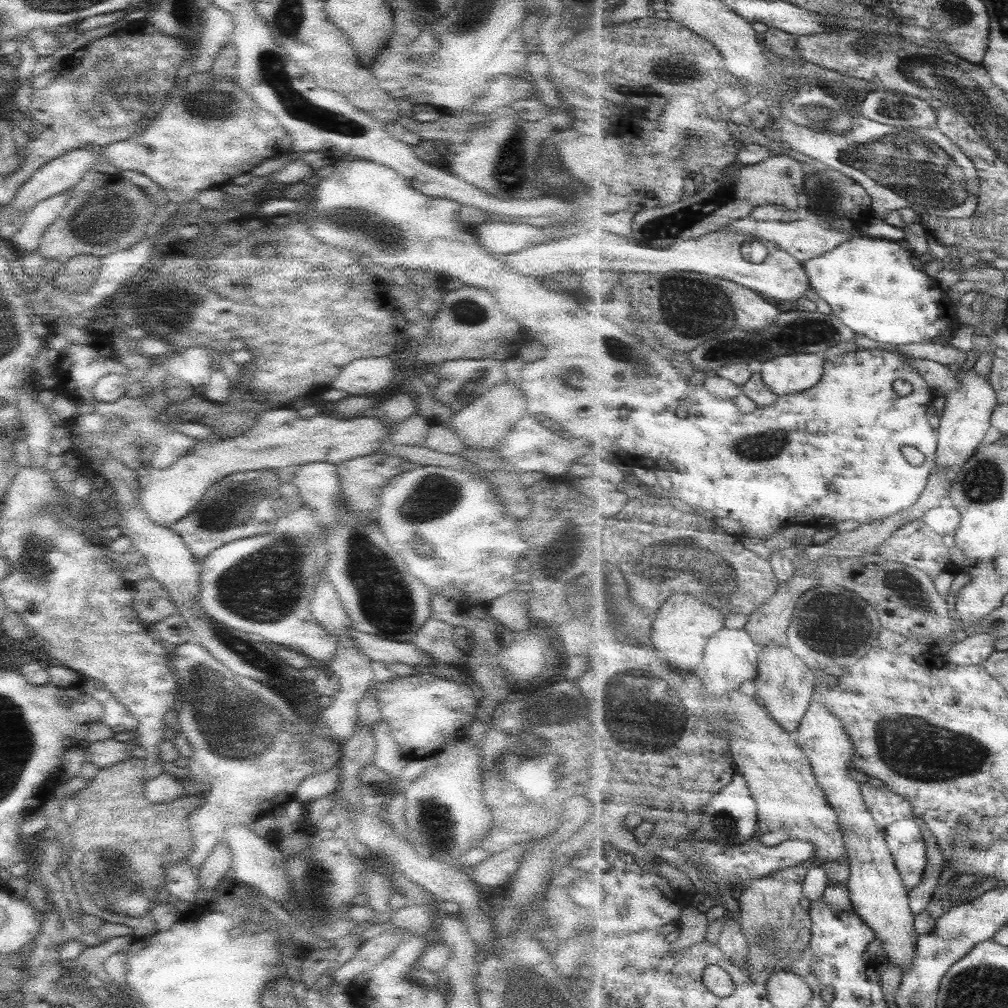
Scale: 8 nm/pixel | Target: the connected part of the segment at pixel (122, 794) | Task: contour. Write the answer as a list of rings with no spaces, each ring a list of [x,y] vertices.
[[[130,756],[99,770],[94,780],[74,795],[79,805],[79,817],[71,826],[72,852],[67,864],[73,889],[84,913],[101,917],[106,923],[126,924],[134,928],[138,928],[138,920],[157,904],[158,892],[165,891],[166,871],[192,852],[194,839],[189,816],[205,801],[205,795],[189,793],[172,802],[154,804],[146,800],[144,775],[145,762],[137,756]]]

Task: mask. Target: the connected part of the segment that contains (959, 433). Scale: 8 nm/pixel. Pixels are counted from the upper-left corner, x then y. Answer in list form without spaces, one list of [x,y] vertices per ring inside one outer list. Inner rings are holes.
[[[976,369],[961,370],[960,390],[946,396],[945,410],[941,413],[939,434],[939,453],[937,454],[938,470],[949,470],[955,473],[964,463],[975,456],[978,448],[984,444],[988,430],[992,428],[993,414],[998,409],[999,395],[990,377],[980,374]]]

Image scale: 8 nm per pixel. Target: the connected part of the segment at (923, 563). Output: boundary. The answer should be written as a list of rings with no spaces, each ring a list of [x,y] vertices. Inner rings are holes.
[[[923,519],[910,522],[898,533],[892,534],[892,538],[888,542],[884,542],[884,545],[879,546],[877,553],[892,562],[918,567],[934,578],[942,575],[944,571],[955,568],[948,559],[950,548],[944,544],[944,538],[937,534]]]

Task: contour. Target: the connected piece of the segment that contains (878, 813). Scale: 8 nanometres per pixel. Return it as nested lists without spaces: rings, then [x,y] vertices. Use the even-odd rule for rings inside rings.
[[[872,779],[862,785],[867,805],[883,832],[896,821],[917,818],[911,799],[894,792],[884,782]]]

